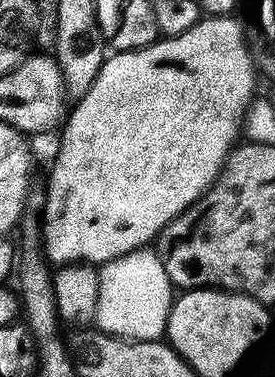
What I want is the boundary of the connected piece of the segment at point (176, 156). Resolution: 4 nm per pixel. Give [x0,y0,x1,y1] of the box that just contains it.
[43,16,258,267]

